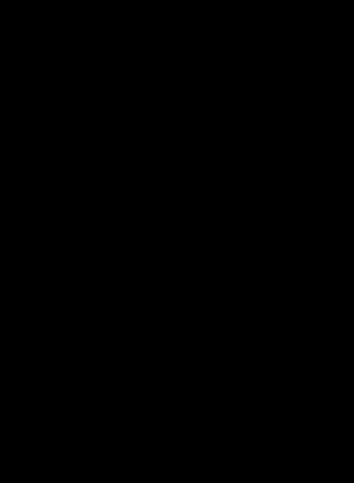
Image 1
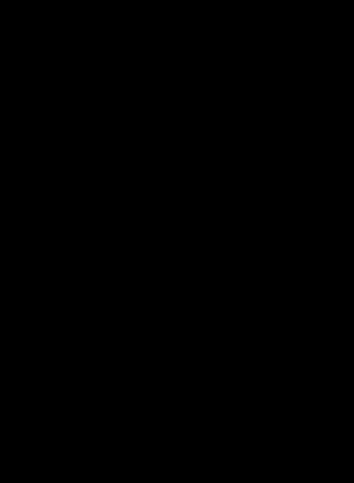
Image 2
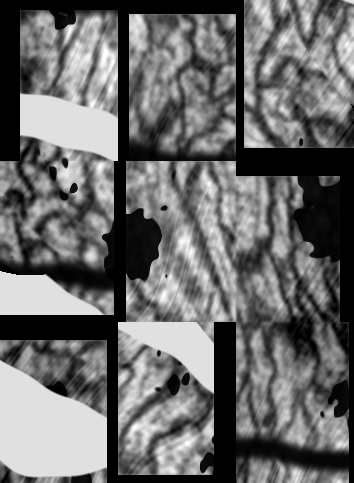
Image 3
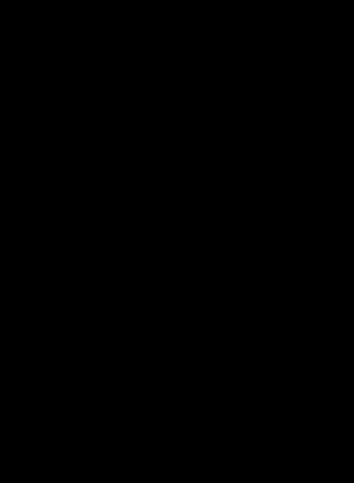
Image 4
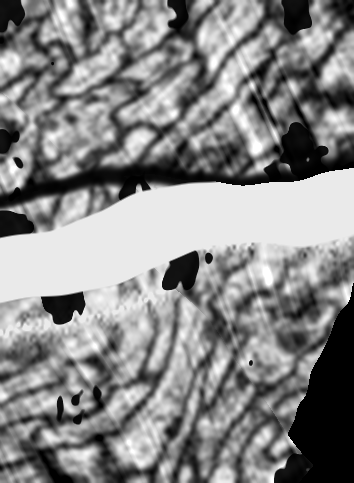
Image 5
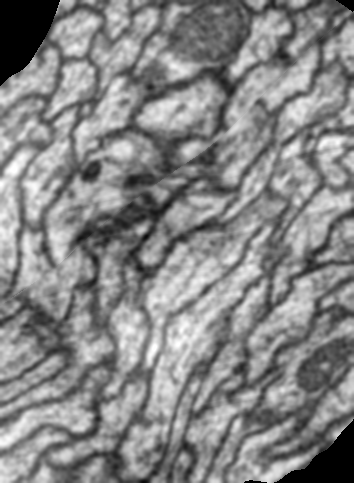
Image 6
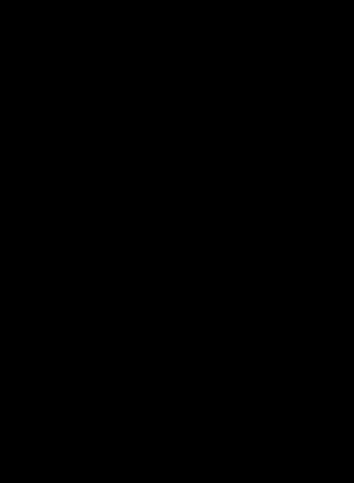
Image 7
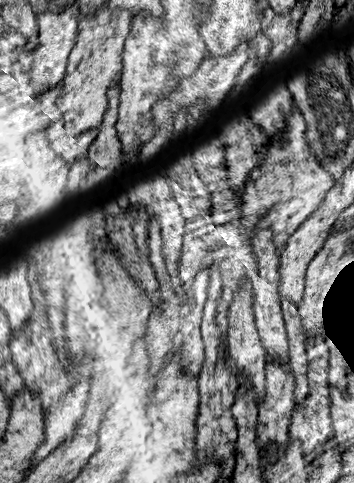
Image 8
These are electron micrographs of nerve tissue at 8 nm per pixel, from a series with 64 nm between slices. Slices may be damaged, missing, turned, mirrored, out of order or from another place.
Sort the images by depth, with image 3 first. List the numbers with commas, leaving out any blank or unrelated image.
3, 5, 6, 8

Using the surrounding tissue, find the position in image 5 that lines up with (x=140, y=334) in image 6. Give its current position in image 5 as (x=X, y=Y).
(x=156, y=317)

